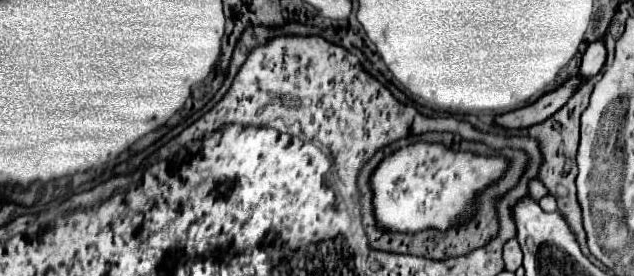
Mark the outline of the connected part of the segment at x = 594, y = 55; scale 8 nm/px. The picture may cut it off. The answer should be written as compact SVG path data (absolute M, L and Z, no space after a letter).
M598 39L598 41L594 41L594 43L588 45L588 49L586 49L584 57L582 57L580 75L584 79L594 77L602 69L604 61L606 61L606 43L604 43L604 39Z

